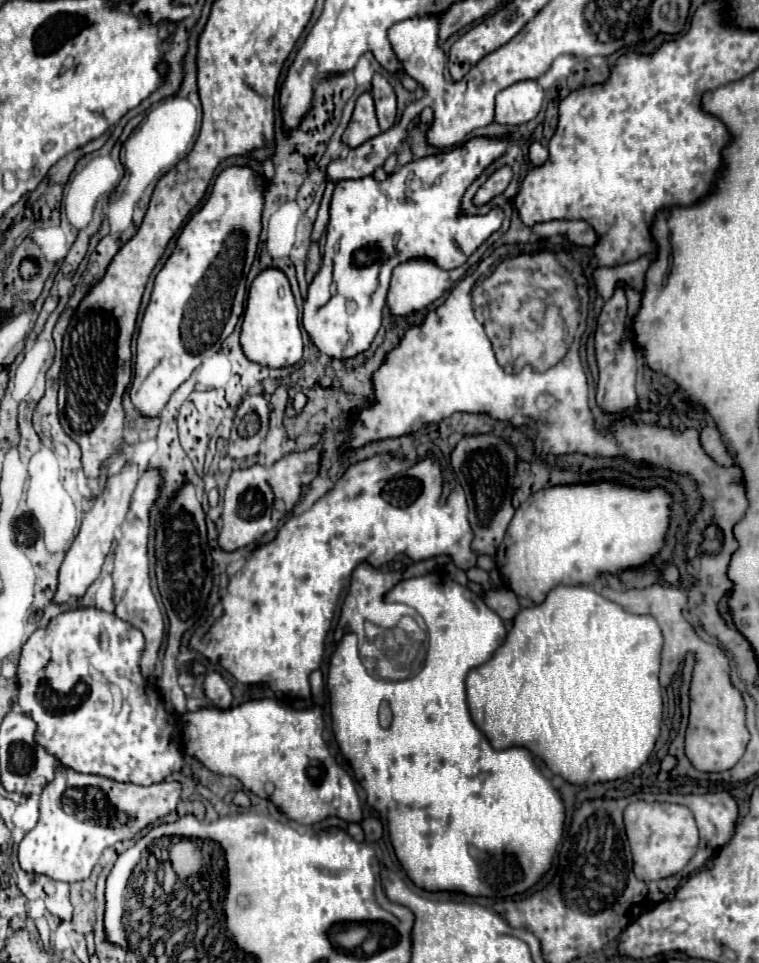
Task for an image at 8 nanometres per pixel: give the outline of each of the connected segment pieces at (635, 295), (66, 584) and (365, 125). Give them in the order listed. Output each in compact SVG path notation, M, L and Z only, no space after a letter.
M618 281L616 283L616 287L624 287L624 291L626 291L626 295L628 295L628 319L632 319L634 315L636 315L636 311L638 311L638 305L640 305L640 293L638 291L634 291L632 287L628 287L628 283L624 283L624 281Z
M132 465L126 467L126 469L120 469L114 475L108 475L102 493L96 497L92 509L86 511L86 515L82 519L80 533L76 535L72 547L68 549L68 553L64 557L64 563L60 567L60 577L58 577L58 581L60 581L58 591L54 595L56 603L64 603L70 597L82 597L86 593L86 589L100 575L102 563L104 563L104 559L106 559L106 555L112 547L112 541L114 541L114 531L122 525L122 521L126 517L130 495L134 493L134 489L138 485L138 479L140 479L140 471L134 469Z
M366 91L356 101L352 119L342 135L342 143L354 149L364 141L368 141L370 137L376 137L378 133L380 133L380 127L374 113L374 101L372 101L372 95Z

